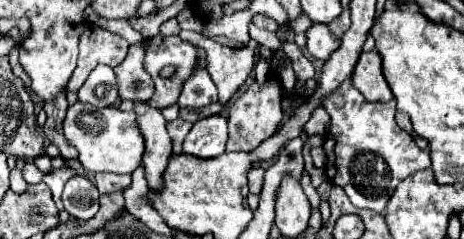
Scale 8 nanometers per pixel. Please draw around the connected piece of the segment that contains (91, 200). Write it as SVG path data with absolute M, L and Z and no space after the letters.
M73 175L63 189L65 211L75 219L91 219L99 211L97 187L83 175Z

